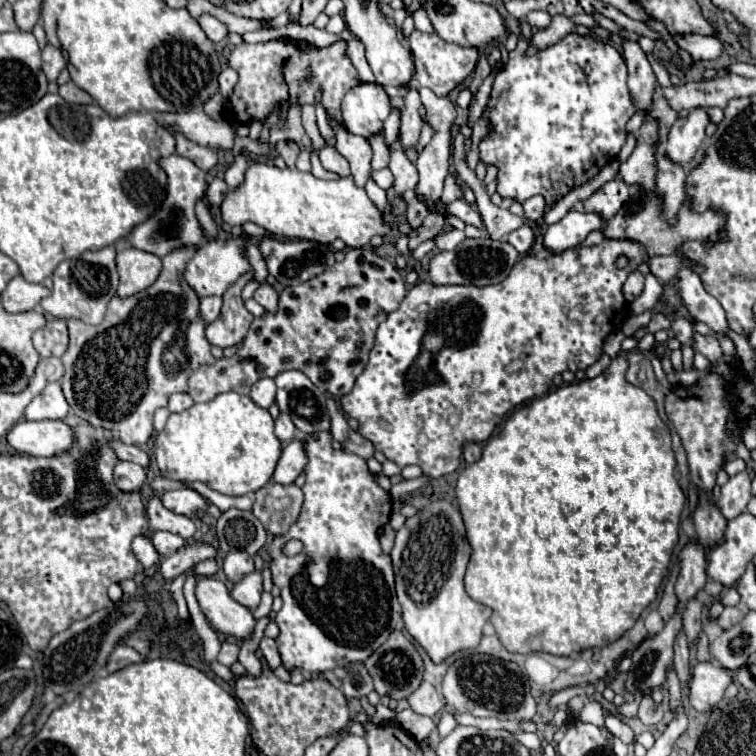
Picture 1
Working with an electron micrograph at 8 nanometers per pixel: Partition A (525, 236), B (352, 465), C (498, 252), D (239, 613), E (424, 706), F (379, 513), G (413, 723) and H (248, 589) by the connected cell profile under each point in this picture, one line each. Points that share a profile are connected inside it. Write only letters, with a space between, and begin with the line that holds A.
A
B F
C
D
E
G
H

